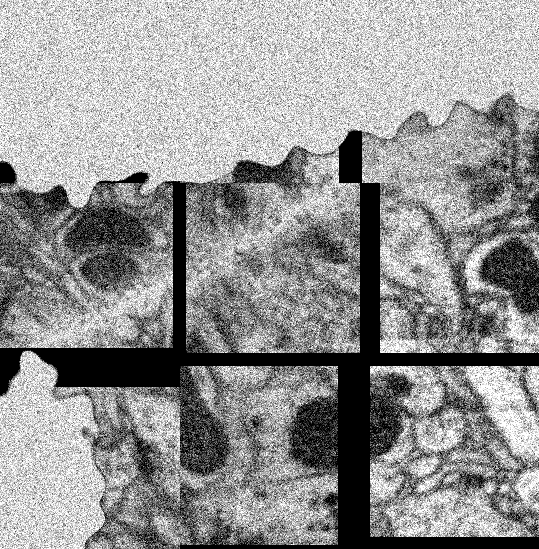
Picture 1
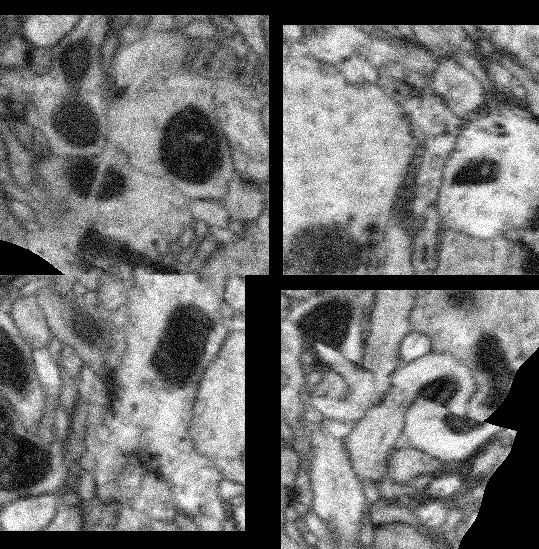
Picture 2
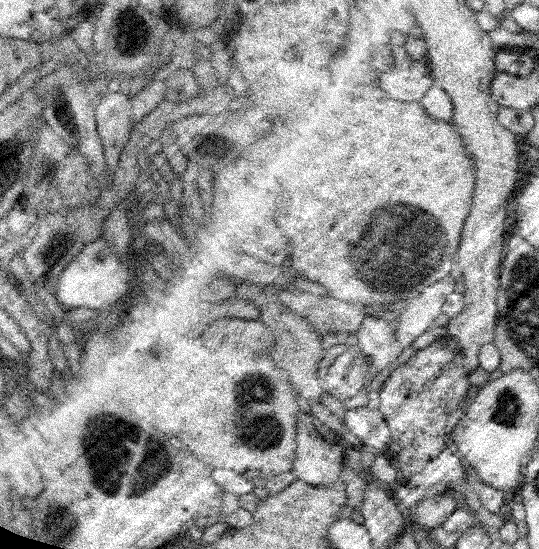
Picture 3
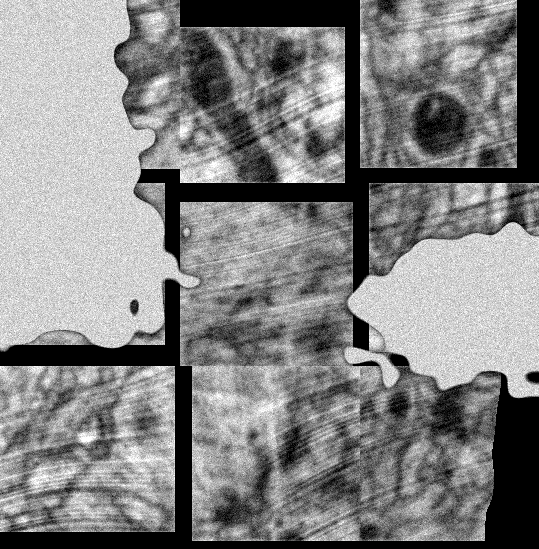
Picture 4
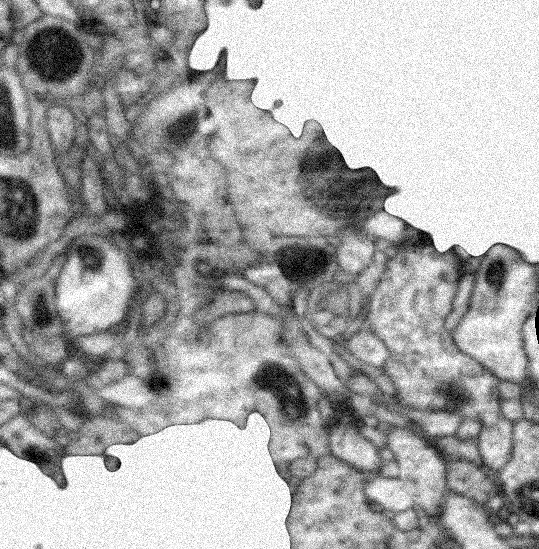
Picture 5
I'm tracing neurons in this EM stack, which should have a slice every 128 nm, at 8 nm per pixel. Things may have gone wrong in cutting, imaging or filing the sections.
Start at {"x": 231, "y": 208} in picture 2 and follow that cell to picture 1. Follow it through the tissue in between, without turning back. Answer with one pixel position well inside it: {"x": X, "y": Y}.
{"x": 448, "y": 431}

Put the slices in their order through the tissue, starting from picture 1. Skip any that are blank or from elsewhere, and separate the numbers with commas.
1, 2, 3, 5, 4

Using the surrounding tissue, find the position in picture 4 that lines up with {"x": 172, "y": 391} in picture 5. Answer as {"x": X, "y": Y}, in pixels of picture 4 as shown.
{"x": 280, "y": 461}

